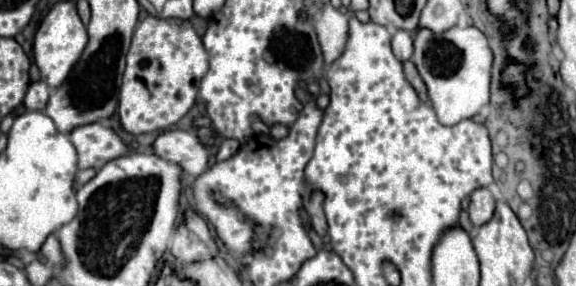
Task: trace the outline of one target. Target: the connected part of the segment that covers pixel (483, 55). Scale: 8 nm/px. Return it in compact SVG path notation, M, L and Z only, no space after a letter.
M451 27L443 33L431 33L419 29L415 33L415 51L411 61L415 63L421 79L427 85L429 101L439 117L441 125L455 125L463 119L471 119L483 105L489 103L491 85L491 49L485 35L475 27Z

